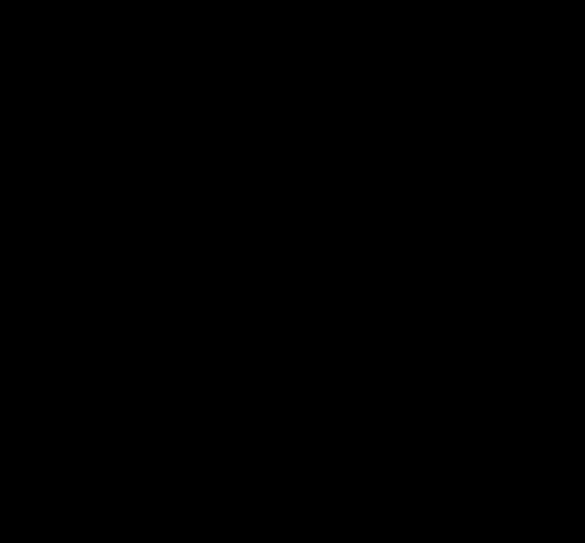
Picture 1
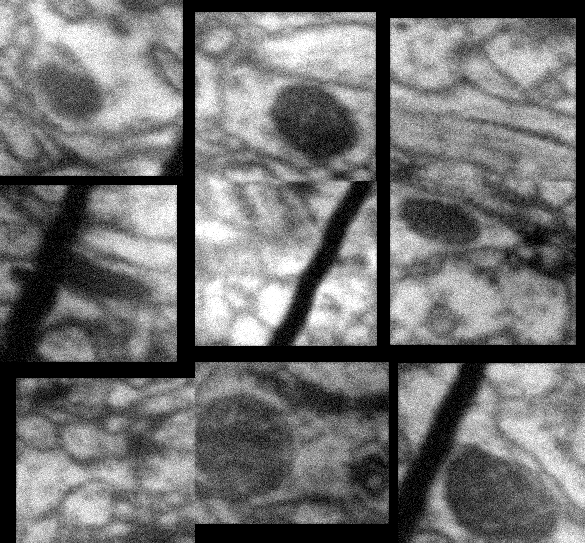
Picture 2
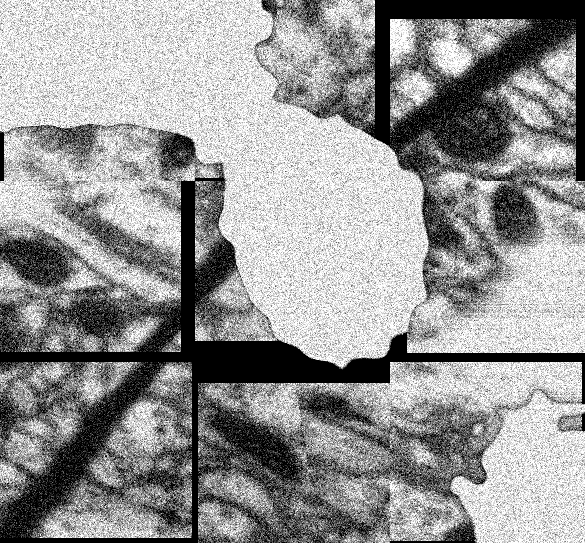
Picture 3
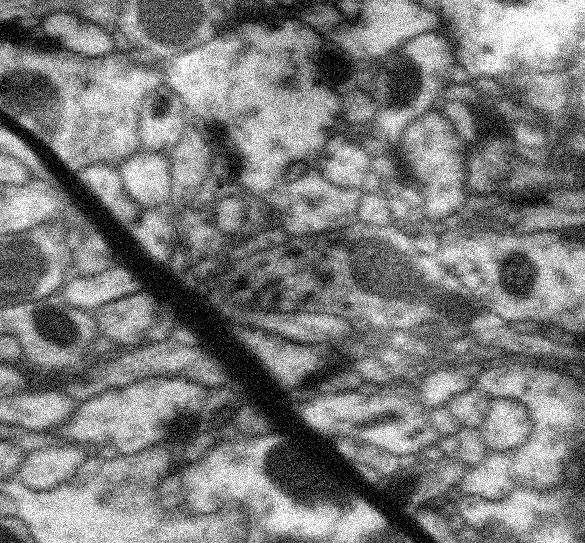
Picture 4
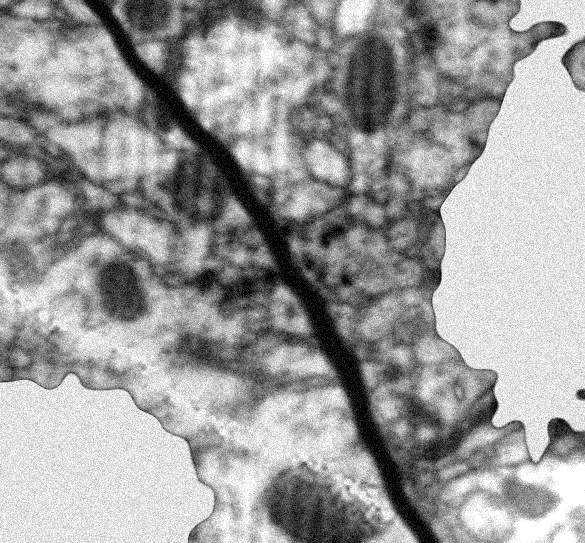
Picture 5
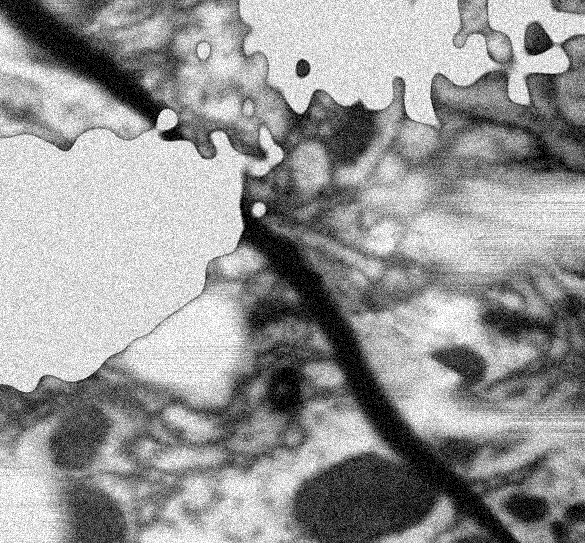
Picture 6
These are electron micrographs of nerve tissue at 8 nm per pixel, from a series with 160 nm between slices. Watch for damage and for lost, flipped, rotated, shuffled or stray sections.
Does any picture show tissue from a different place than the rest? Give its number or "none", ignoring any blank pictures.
none

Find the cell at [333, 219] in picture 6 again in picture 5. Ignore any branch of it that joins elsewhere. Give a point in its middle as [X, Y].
[364, 207]

